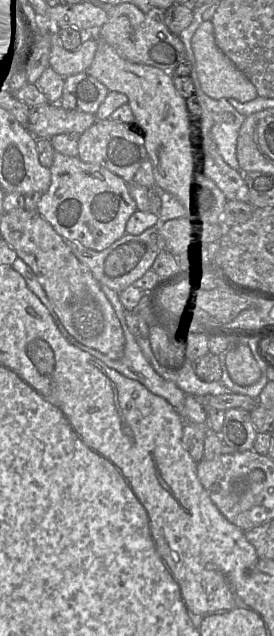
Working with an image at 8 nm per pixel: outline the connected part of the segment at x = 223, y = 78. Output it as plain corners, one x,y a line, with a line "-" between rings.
203,21
194,33
191,45
196,60
197,76
203,92
216,100
233,98
241,103
255,99
256,87
218,48
211,21

